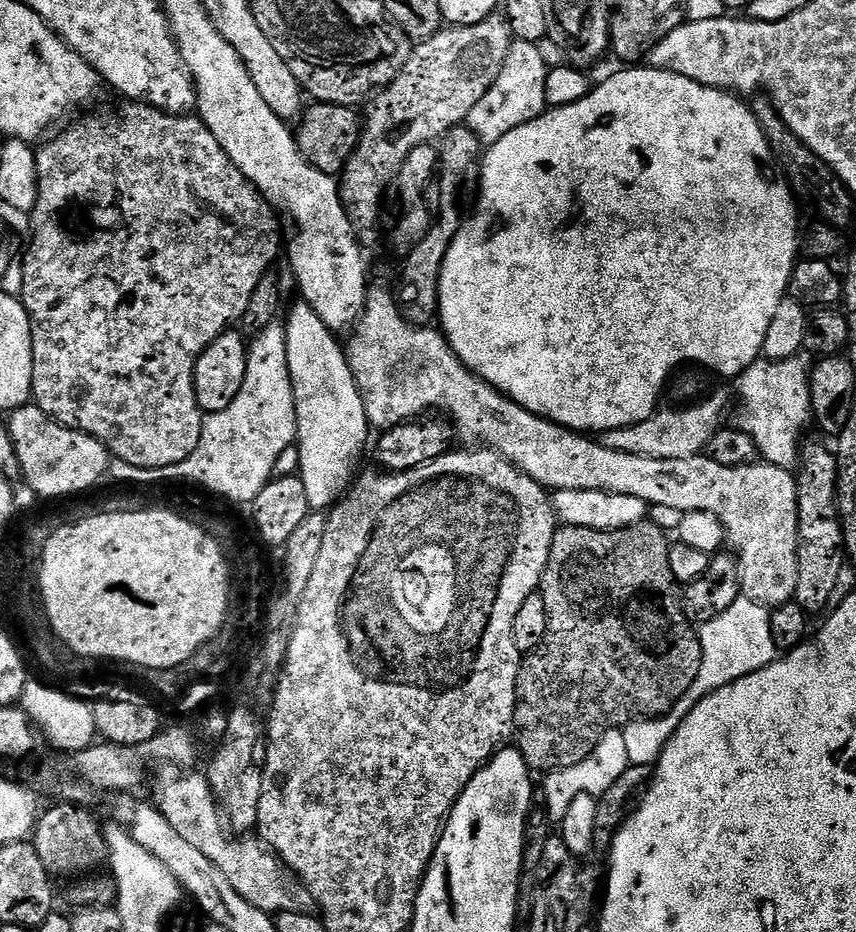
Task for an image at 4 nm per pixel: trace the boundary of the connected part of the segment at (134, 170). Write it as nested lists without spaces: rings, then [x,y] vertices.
[[[124,102],[120,116],[112,112],[109,116],[92,116],[89,120],[71,124],[60,130],[65,132],[57,131],[51,139],[41,143],[36,153],[40,196],[30,213],[32,245],[22,257],[22,301],[31,316],[35,333],[34,403],[59,424],[98,437],[116,460],[139,468],[174,466],[178,462],[186,462],[186,458],[198,450],[198,442],[202,438],[206,414],[196,397],[198,358],[222,333],[235,325],[232,324],[235,320],[236,323],[243,321],[246,306],[250,306],[250,298],[254,290],[258,290],[258,282],[269,275],[271,268],[268,267],[279,256],[281,259],[280,224],[276,221],[278,212],[246,178],[246,174],[242,174],[230,154],[222,150],[218,138],[210,134],[199,115],[164,112],[143,102]]]

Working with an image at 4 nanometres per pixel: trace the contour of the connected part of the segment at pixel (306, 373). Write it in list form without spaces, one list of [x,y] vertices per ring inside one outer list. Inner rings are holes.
[[[298,302],[286,319],[287,358],[290,362],[290,378],[296,403],[296,439],[301,452],[299,478],[306,486],[308,507],[312,510],[328,510],[340,503],[352,487],[368,440],[370,425],[364,409],[364,399],[356,385],[354,374],[348,365],[348,357],[342,344],[335,340],[333,329],[328,328],[322,318],[308,303]]]

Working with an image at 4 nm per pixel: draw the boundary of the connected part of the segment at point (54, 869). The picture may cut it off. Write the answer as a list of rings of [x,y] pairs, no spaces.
[[[60,802],[57,805],[57,808],[52,808],[49,812],[47,809],[41,815],[34,829],[34,843],[48,872],[56,878],[59,876],[84,878],[103,869],[100,867],[103,864],[105,867],[109,859],[108,837],[106,828],[96,821],[91,807],[67,802]]]

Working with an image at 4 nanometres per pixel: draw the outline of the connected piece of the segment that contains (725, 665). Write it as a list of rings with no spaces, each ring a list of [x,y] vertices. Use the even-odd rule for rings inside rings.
[[[747,598],[736,600],[730,610],[718,614],[718,618],[710,622],[699,625],[698,635],[702,646],[702,670],[698,670],[694,686],[690,686],[690,690],[686,690],[686,694],[682,694],[682,698],[678,698],[676,705],[666,714],[631,720],[629,724],[624,725],[622,731],[626,738],[626,758],[629,765],[655,765],[666,742],[670,742],[686,714],[690,714],[690,710],[698,701],[738,678],[746,678],[746,674],[754,674],[754,670],[770,666],[778,656],[776,643],[770,634],[769,609]]]

